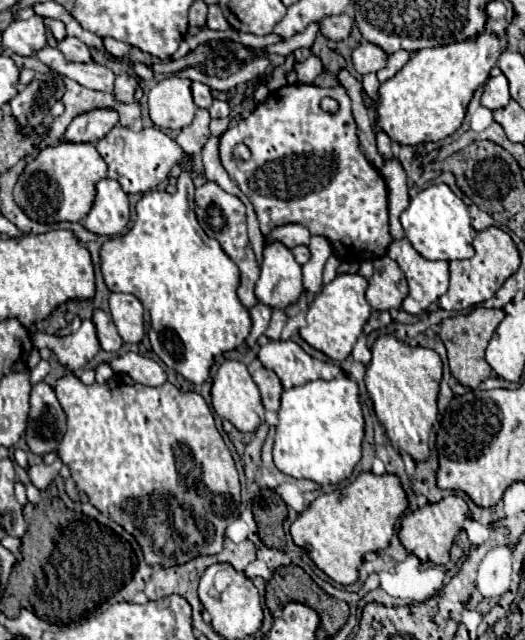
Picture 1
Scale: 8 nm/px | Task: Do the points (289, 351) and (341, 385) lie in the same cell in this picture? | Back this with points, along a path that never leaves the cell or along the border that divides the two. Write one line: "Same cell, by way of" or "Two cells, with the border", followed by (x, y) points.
Two cells, with the border (283, 389), (289, 390), (293, 387), (304, 386), (308, 382), (319, 379), (332, 380), (332, 378), (343, 373)

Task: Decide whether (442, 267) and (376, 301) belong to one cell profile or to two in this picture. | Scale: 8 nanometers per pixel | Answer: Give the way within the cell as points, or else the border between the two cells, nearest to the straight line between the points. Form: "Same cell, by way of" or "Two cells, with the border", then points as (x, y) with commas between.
Two cells, with the border (386, 255), (398, 263), (407, 280), (408, 295), (404, 298), (401, 308)

